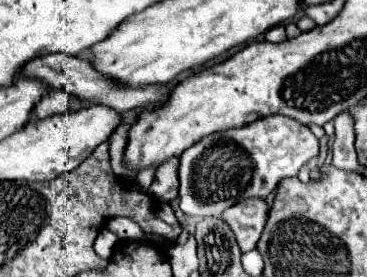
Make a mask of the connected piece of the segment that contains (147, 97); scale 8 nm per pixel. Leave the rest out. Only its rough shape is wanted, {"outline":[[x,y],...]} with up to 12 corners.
{"outline":[[49,54],[27,62],[21,76],[67,90],[83,105],[119,112],[169,100],[167,84],[129,88],[91,62]]}

